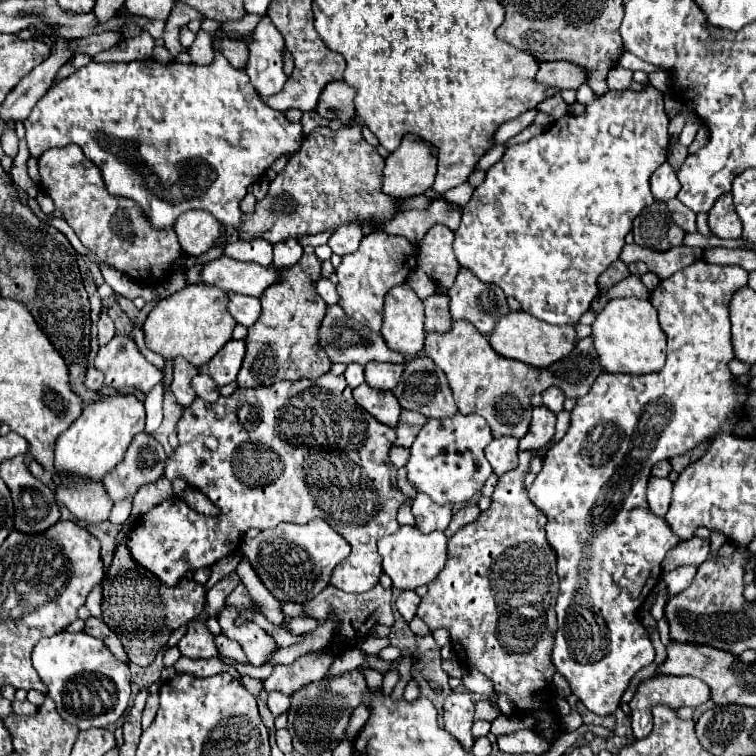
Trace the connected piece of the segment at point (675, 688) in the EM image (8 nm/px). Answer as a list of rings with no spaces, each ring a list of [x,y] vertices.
[[[652,677],[652,679],[646,679],[638,685],[638,691],[636,691],[634,699],[630,701],[634,735],[636,735],[636,739],[650,735],[654,705],[670,705],[672,709],[680,709],[680,707],[694,707],[696,709],[708,701],[710,701],[710,689],[700,679],[694,679],[694,677]]]

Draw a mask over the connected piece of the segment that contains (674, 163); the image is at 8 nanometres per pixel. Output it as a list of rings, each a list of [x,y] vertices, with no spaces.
[[[679,143],[672,144],[668,151],[667,161],[677,172],[688,156],[688,149]]]

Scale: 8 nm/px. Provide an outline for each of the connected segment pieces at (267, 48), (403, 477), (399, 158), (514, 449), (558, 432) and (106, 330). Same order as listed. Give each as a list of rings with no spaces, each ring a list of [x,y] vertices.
[[[266,15],[254,29],[254,39],[248,45],[250,59],[246,73],[262,97],[272,97],[284,87],[284,69],[282,69],[282,49],[284,39]]]
[[[404,467],[397,471],[396,486],[398,490],[407,498],[415,498],[417,495],[414,487],[412,487],[408,481],[407,471]]]
[[[404,135],[400,147],[386,157],[382,191],[392,197],[426,193],[434,183],[438,153],[418,135]]]
[[[498,437],[486,447],[486,459],[496,475],[504,475],[518,465],[518,443],[516,437]]]
[[[562,410],[557,415],[557,421],[555,426],[555,435],[550,441],[551,446],[558,443],[562,437],[566,434],[568,427],[570,425],[570,413]]]
[[[102,311],[98,321],[98,345],[106,345],[114,337],[114,323],[112,319]]]

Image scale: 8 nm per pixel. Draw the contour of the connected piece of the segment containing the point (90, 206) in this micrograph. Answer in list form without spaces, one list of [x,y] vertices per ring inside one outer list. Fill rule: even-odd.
[[[78,145],[50,149],[38,159],[40,189],[52,197],[64,221],[74,229],[82,245],[104,265],[122,271],[140,283],[158,283],[166,277],[170,263],[182,259],[174,229],[156,231],[130,199],[112,197],[94,163],[90,163]]]

